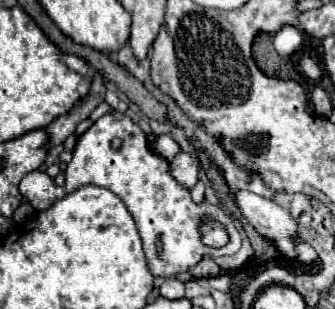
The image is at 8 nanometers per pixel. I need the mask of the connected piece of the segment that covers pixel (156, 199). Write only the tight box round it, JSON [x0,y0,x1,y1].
[20,110,240,278]

